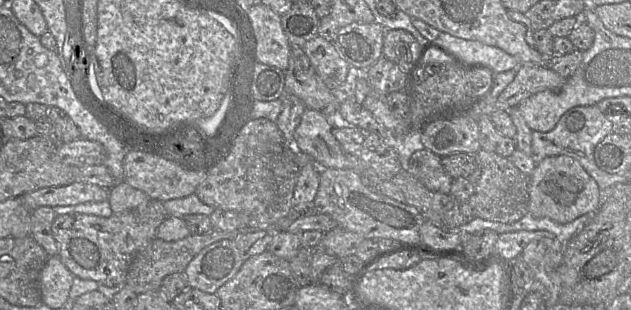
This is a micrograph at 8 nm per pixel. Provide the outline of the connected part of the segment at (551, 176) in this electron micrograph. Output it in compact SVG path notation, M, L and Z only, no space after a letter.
M565 155L552 156L538 163L529 177L529 212L534 218L549 218L559 224L593 214L600 207L600 189L580 163Z

